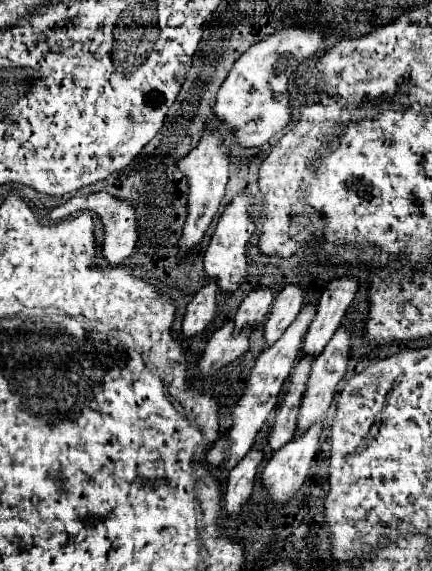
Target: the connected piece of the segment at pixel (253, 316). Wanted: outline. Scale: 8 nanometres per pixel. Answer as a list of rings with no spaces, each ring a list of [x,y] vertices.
[[[258,287],[258,289],[252,289],[244,301],[240,303],[240,309],[234,317],[234,323],[238,325],[238,329],[242,329],[242,325],[254,325],[258,327],[266,313],[270,311],[270,305],[274,301],[274,289],[272,287]]]

